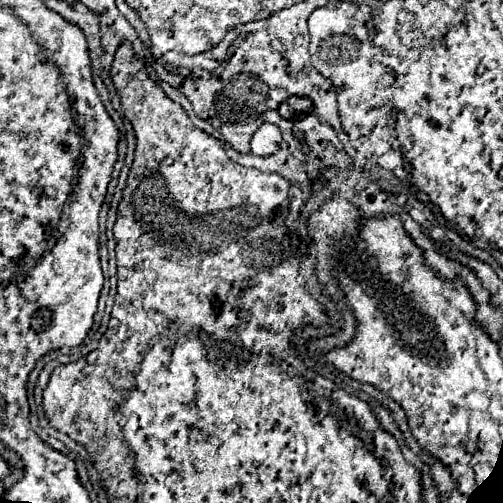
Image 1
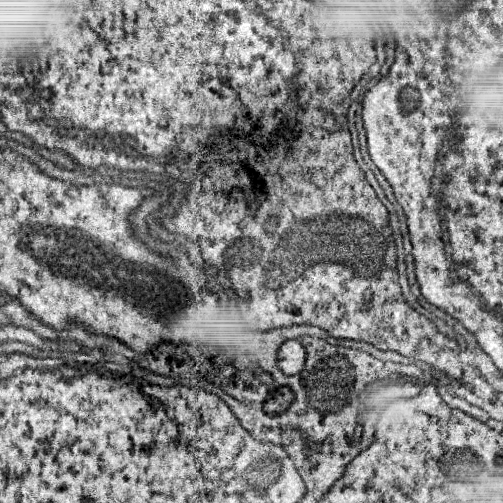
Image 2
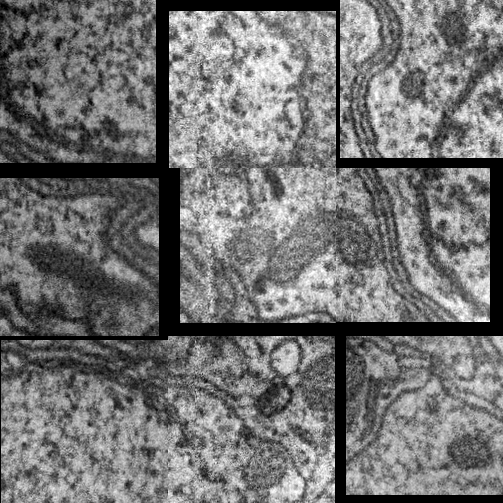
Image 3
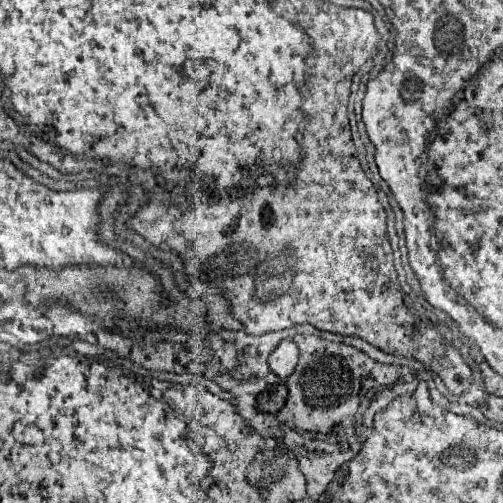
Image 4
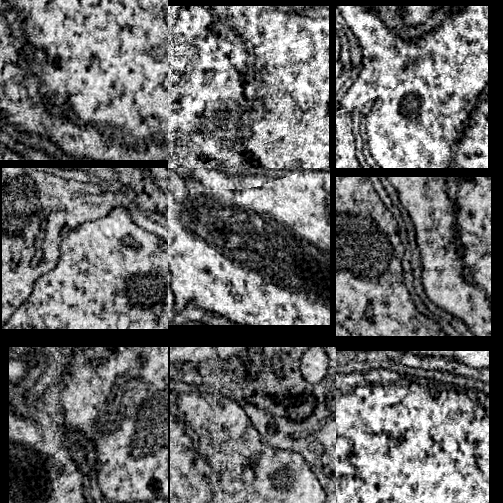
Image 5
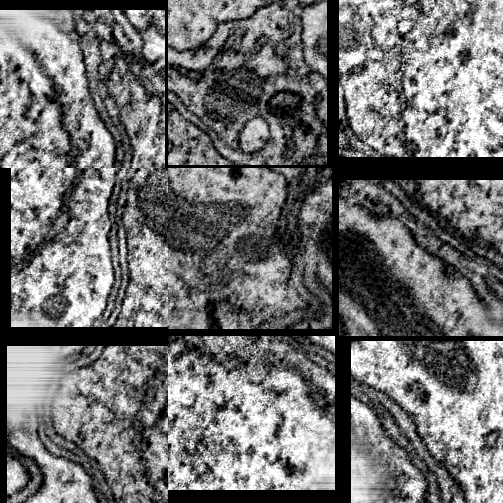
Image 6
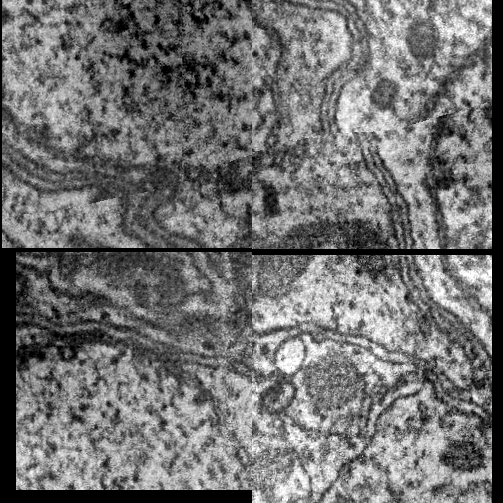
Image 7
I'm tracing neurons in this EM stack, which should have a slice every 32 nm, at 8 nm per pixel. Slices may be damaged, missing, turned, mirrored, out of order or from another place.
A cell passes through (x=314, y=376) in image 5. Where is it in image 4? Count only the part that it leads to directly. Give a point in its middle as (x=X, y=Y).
(x=282, y=362)

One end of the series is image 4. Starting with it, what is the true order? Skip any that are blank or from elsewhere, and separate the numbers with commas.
4, 7, 3, 1, 2, 6, 5

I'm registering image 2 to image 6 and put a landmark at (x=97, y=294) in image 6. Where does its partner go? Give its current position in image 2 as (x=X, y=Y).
(x=376, y=131)

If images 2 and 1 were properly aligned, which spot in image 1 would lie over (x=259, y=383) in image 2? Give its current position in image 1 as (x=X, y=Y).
(x=304, y=131)

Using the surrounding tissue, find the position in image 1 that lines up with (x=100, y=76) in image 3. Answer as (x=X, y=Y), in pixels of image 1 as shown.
(x=300, y=466)

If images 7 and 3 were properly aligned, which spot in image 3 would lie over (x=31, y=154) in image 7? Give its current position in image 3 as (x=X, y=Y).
(x=33, y=148)

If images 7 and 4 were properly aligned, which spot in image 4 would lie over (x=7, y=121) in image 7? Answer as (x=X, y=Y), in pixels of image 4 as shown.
(x=21, y=120)

